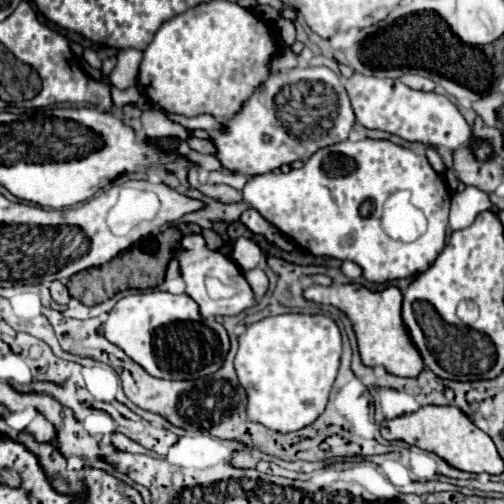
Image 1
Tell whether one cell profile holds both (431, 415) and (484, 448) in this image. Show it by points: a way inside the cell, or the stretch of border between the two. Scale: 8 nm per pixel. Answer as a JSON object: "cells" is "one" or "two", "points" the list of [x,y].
{"cells":"one","points":[[446,436]]}

